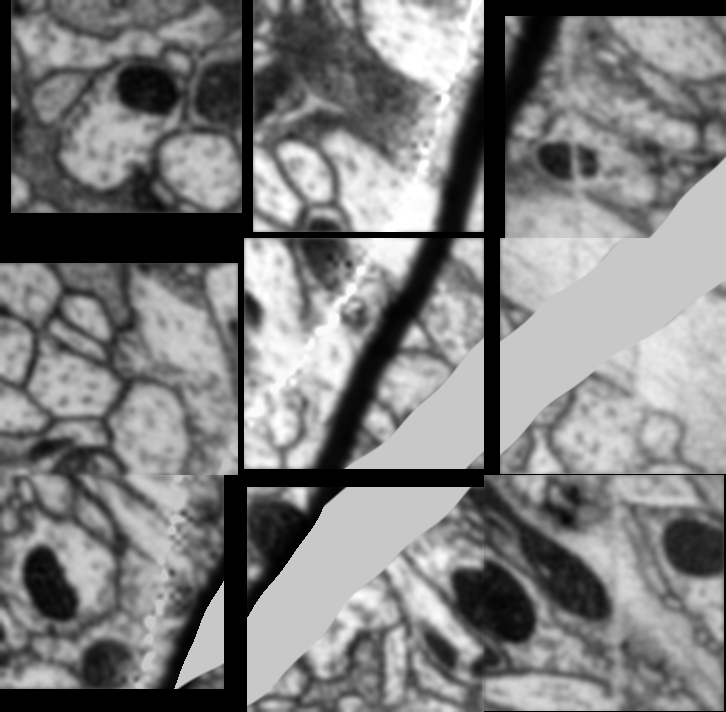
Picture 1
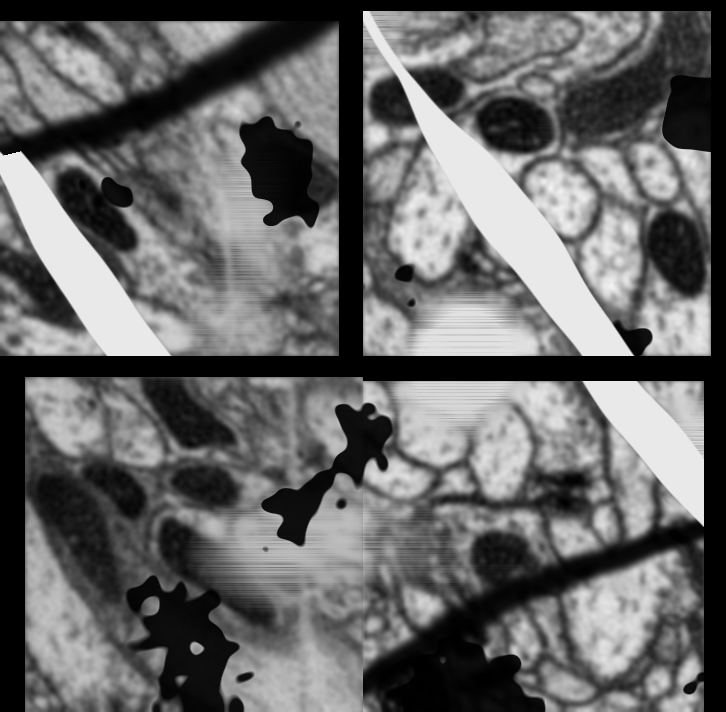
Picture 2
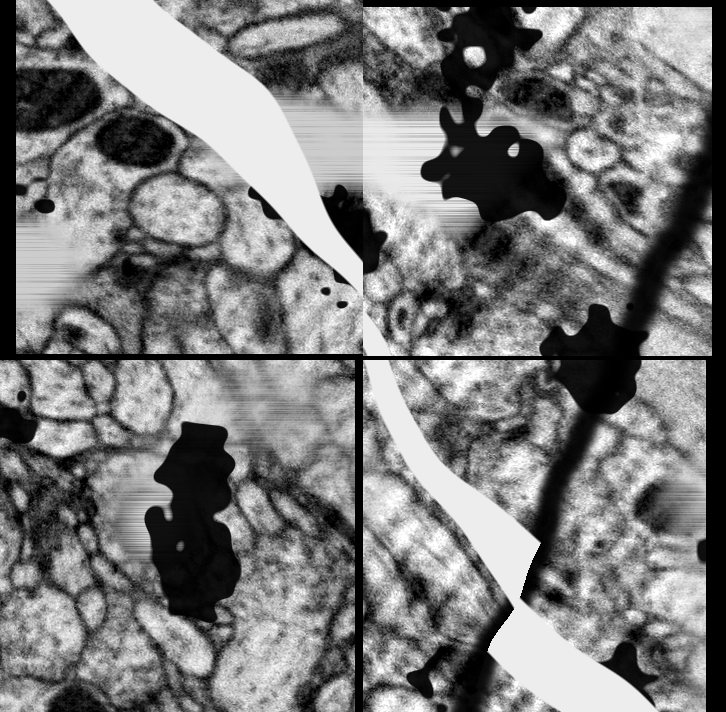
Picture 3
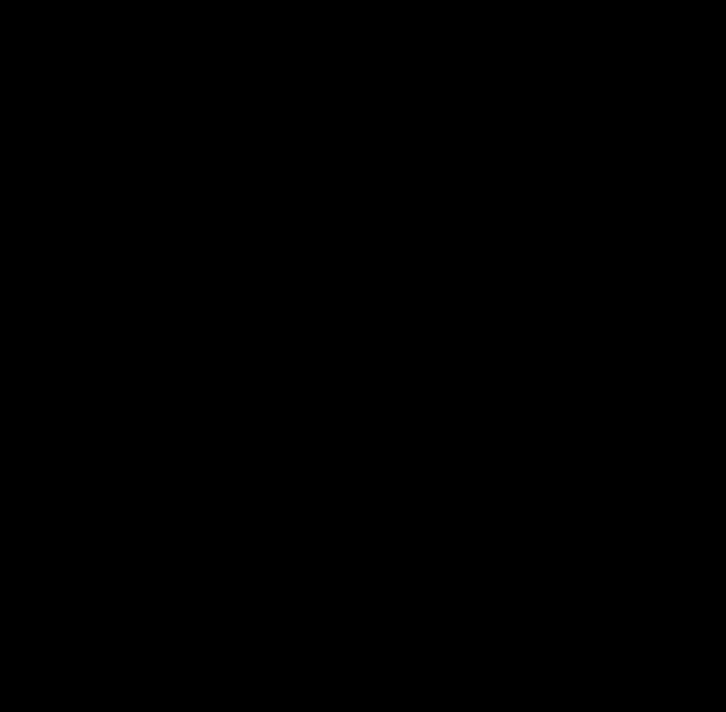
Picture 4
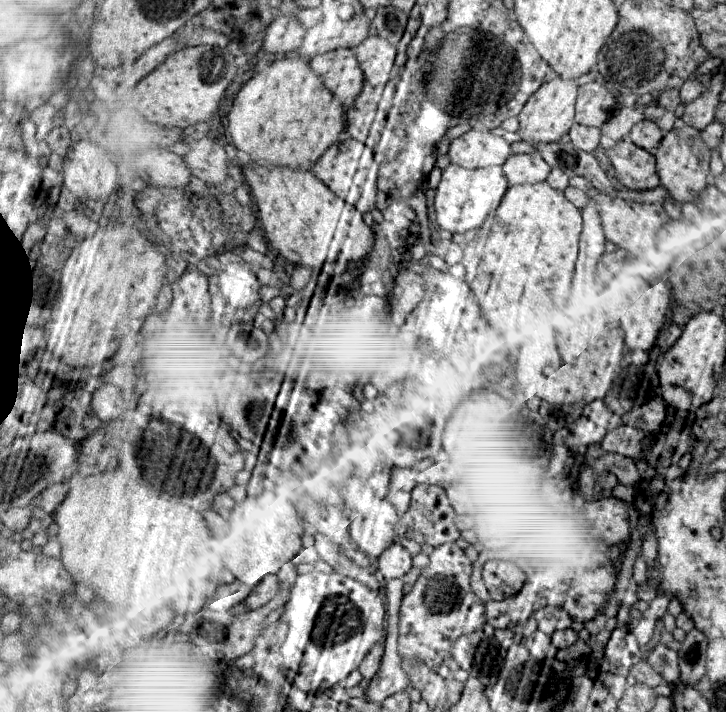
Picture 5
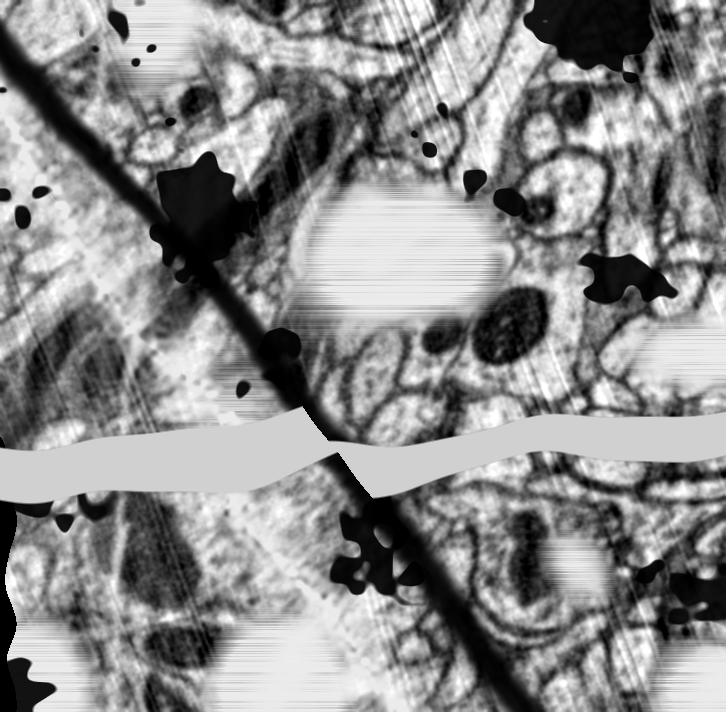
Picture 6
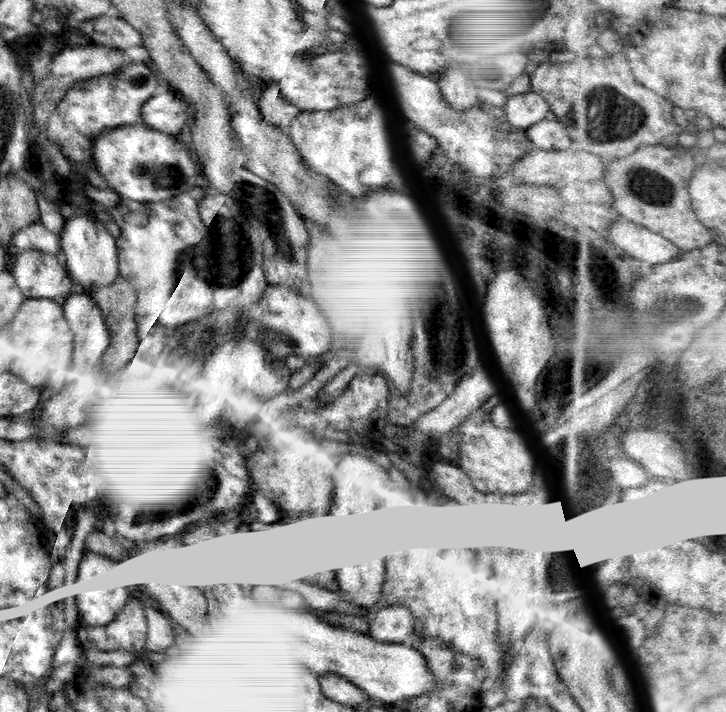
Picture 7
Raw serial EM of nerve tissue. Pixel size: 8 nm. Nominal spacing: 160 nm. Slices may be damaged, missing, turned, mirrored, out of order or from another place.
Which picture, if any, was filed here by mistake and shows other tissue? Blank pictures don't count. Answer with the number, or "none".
5

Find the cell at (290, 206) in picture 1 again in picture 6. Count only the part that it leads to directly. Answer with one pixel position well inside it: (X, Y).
(541, 136)

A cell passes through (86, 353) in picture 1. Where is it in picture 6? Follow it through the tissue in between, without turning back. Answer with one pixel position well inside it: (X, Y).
(611, 394)

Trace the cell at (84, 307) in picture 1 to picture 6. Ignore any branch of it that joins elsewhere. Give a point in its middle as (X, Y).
(615, 357)

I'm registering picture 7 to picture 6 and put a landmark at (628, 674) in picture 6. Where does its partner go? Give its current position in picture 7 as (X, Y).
(108, 610)

